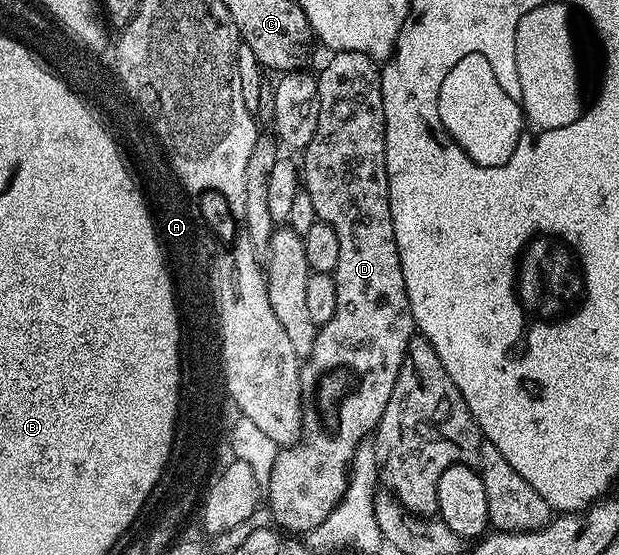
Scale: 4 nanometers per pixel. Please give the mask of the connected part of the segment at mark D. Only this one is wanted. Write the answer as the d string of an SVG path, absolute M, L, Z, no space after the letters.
M337 51L330 57L333 58L322 67L321 73L316 74L319 93L319 119L316 124L315 135L312 136L309 145L303 150L303 156L305 156L303 188L307 191L307 195L311 195L311 203L315 207L317 219L332 227L335 235L339 238L339 263L332 273L335 283L335 315L331 315L328 323L318 328L315 343L301 366L301 436L292 445L284 446L278 452L275 467L271 467L271 479L267 486L267 492L269 492L267 508L272 513L272 520L289 535L309 534L313 528L319 526L319 523L323 523L327 515L331 514L332 509L340 503L349 483L350 465L356 448L359 447L361 441L366 440L376 430L379 419L383 415L383 407L387 407L387 399L391 399L391 391L395 389L395 379L399 375L399 367L403 363L403 355L407 351L409 340L415 335L413 316L407 299L407 287L403 283L403 267L399 263L399 251L395 243L395 231L393 230L391 207L389 206L381 69L378 62L374 61L372 57L359 51Z

